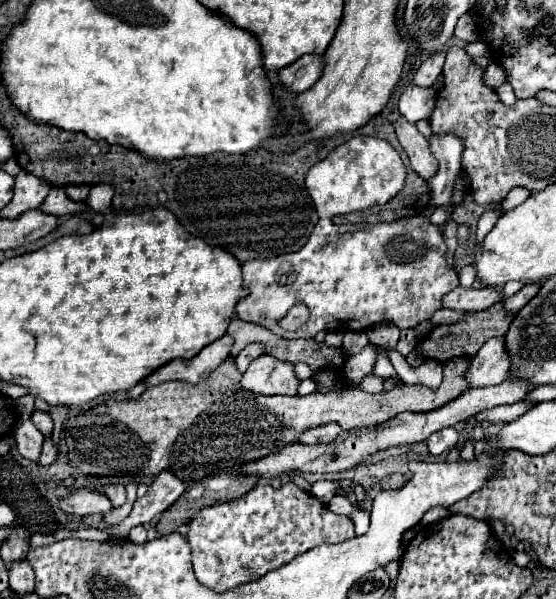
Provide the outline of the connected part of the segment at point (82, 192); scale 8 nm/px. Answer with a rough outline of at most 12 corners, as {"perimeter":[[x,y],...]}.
{"perimeter":[[77,184],[63,188],[69,200],[85,202],[89,188],[81,188]]}

